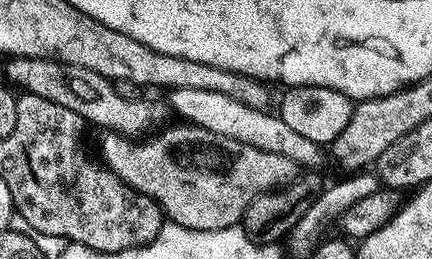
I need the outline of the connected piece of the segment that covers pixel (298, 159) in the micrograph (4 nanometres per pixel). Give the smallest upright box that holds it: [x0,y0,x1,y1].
[167,88,325,169]

